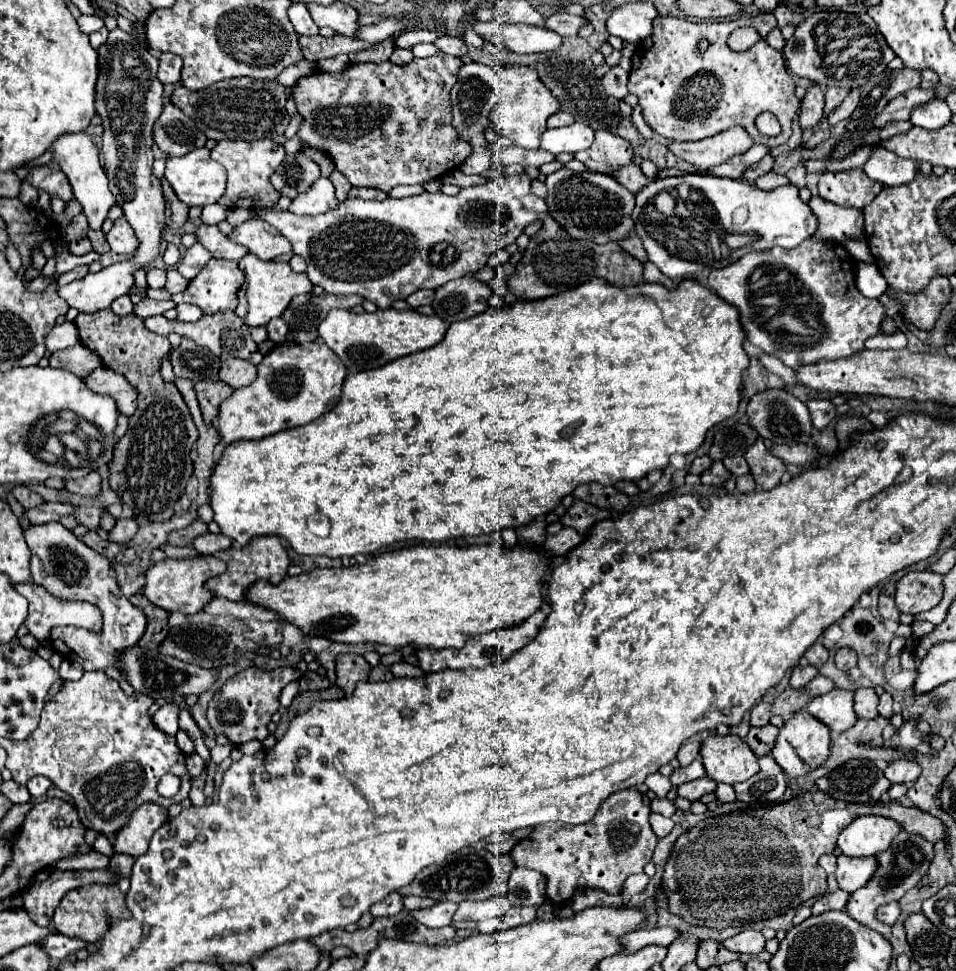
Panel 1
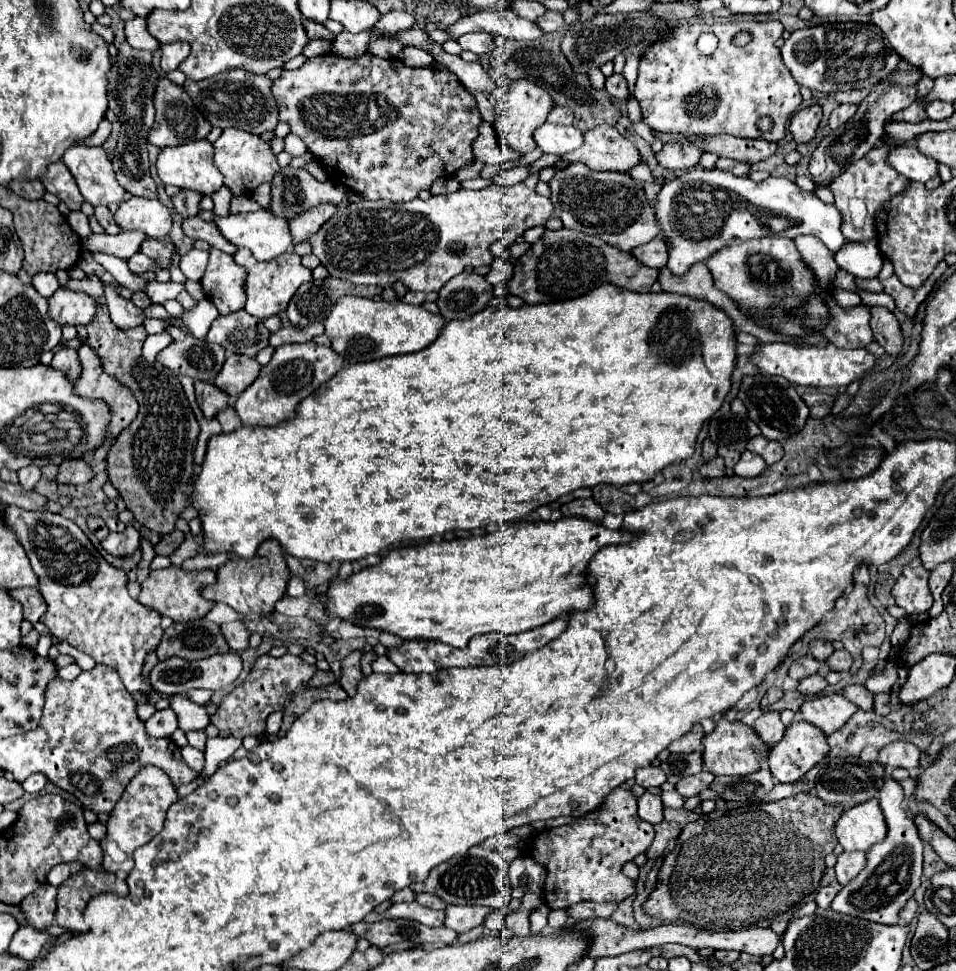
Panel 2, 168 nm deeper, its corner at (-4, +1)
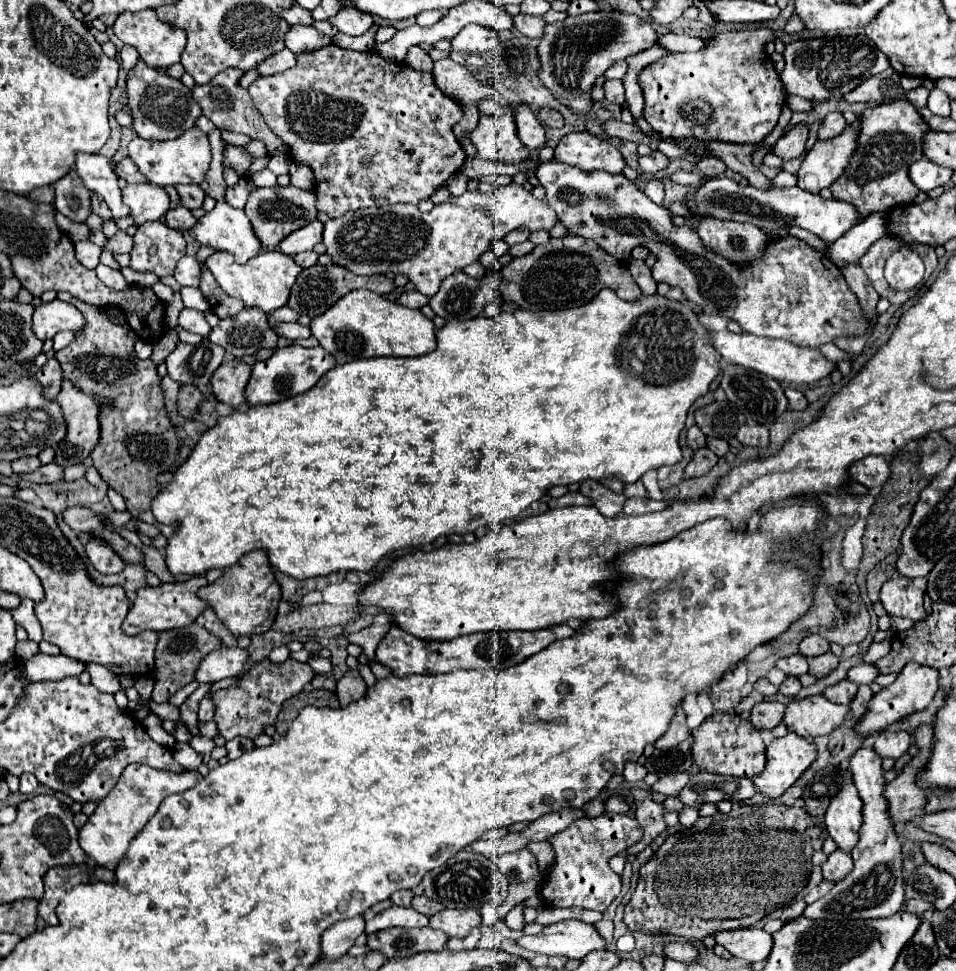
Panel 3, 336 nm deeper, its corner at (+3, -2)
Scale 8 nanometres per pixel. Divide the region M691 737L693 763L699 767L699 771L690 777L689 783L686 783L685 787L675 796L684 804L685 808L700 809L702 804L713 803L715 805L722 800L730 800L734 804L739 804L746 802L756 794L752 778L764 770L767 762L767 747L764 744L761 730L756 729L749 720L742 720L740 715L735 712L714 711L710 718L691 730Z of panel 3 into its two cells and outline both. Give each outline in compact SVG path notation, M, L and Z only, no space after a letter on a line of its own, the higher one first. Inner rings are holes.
M714 711L710 718L691 730L691 737L693 763L705 772L752 779L765 768L767 747L761 730L735 712Z
M699 769L675 797L684 804L685 808L700 809L702 804L715 805L722 800L730 800L734 804L746 802L756 792L752 779L716 775Z

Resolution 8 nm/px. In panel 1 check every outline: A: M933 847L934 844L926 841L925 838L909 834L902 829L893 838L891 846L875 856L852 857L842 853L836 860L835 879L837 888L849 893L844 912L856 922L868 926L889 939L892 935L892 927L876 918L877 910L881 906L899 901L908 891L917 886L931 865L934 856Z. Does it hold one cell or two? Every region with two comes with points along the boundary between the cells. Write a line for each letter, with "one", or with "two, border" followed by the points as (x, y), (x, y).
A: two, border (874, 856), (876, 865), (864, 885), (849, 893)

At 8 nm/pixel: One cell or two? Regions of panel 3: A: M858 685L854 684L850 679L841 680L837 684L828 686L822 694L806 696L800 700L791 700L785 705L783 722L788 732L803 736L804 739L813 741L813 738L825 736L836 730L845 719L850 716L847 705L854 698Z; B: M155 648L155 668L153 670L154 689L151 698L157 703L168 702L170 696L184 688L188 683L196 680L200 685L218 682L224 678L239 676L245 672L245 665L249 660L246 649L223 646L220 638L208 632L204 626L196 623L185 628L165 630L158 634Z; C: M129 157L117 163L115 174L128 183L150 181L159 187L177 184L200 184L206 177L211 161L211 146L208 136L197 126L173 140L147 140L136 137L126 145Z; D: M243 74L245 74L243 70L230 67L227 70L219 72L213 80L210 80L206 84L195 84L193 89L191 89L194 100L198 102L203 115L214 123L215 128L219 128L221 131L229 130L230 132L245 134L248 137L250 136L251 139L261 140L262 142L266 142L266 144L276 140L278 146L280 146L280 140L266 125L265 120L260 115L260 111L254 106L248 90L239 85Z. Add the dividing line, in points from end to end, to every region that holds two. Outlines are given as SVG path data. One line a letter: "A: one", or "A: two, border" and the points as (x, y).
A: two, border (822, 693), (834, 703), (846, 705)
B: two, border (222, 646), (213, 649), (199, 663), (194, 673), (195, 679)
C: two, border (130, 157), (138, 169), (146, 180)
D: one

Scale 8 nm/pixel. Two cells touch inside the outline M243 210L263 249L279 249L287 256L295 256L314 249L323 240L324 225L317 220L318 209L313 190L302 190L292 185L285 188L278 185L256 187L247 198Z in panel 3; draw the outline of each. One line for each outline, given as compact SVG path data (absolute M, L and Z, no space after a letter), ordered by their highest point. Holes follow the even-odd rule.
M278 185L271 188L254 188L247 198L243 210L252 223L255 236L262 244L262 248L266 250L277 249L277 246L281 245L286 236L317 220L318 214L316 195L313 190L302 190L292 185L285 188Z
M314 220L303 226L302 229L291 232L282 240L281 245L277 246L277 249L287 256L295 256L301 252L312 250L316 244L323 240L323 229L322 222Z

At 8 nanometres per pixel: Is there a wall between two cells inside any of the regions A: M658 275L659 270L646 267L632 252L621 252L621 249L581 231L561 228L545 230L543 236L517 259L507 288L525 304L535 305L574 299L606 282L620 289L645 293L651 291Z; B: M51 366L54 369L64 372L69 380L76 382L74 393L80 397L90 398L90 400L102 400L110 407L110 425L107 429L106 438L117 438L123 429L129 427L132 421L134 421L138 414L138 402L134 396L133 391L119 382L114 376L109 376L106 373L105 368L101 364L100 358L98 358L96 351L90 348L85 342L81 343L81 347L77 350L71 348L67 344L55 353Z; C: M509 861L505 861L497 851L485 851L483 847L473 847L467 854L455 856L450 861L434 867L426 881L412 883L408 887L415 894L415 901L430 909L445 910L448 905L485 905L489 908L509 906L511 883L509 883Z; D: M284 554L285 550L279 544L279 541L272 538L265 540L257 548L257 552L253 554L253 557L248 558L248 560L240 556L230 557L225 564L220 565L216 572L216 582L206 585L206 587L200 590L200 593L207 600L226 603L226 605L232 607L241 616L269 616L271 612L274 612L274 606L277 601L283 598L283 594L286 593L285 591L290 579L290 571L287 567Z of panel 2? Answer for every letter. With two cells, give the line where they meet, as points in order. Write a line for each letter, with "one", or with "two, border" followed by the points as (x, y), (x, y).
A: one
B: two, border (76, 350), (81, 366), (76, 382)
C: two, border (416, 893), (423, 891), (436, 894), (448, 904)
D: one

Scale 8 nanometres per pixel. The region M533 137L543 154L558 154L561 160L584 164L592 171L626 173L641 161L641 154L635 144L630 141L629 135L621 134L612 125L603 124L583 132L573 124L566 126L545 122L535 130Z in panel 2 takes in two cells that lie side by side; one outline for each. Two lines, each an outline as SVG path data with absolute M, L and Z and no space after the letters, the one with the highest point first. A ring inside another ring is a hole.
M545 122L535 130L533 137L543 154L555 153L560 156L578 149L584 142L584 132L573 124L566 126Z
M603 124L584 132L583 145L562 155L561 160L584 164L592 171L626 173L640 163L641 154L629 135Z

